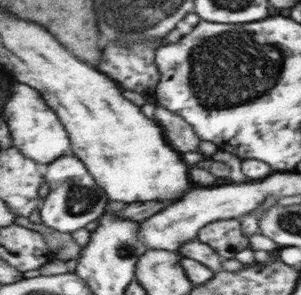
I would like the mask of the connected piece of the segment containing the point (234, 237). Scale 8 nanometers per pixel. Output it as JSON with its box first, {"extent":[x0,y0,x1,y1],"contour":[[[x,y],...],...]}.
{"extent":[195,219,249,260],"contour":[[[240,219],[208,223],[200,228],[195,240],[208,245],[222,260],[234,258],[236,252],[249,248],[248,238],[240,230]]]}

